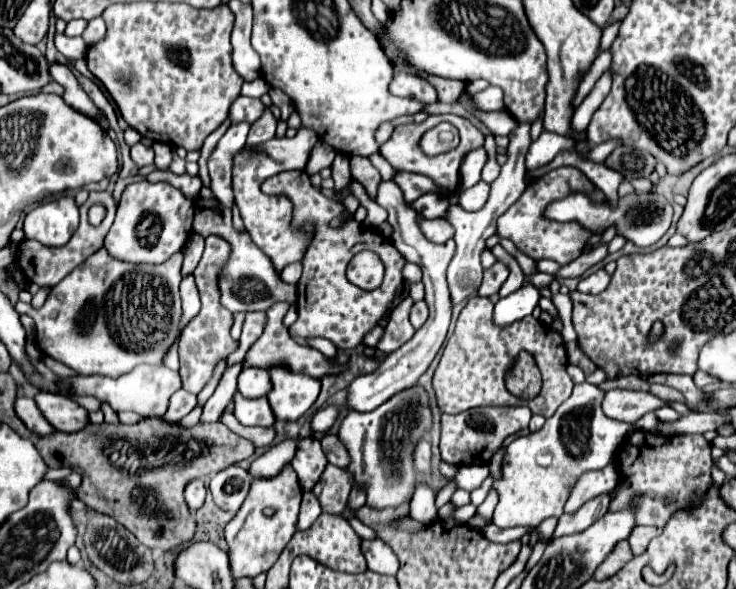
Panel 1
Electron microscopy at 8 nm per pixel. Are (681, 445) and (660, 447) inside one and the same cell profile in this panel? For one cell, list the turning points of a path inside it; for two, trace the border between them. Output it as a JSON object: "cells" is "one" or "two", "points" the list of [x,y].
{"cells":"one","points":[[670,454]]}

